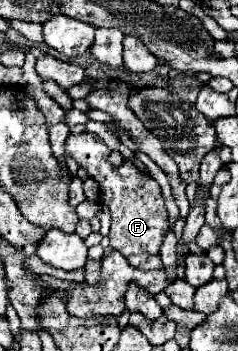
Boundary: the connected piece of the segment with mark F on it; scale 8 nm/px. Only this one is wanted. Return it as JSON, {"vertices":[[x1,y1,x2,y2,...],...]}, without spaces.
{"vertices":[[90,132,70,134,66,138,66,154,70,154,78,166,82,166,88,176,96,178,100,184,102,200,108,202,108,208,112,212,112,226,110,226,110,246,138,270,158,270,162,268,160,262,160,244,164,240,164,234,170,230,168,212,160,194,160,186,156,180,146,176,142,170,138,170,132,162,126,162,120,168,112,168,108,162,110,148]]}

